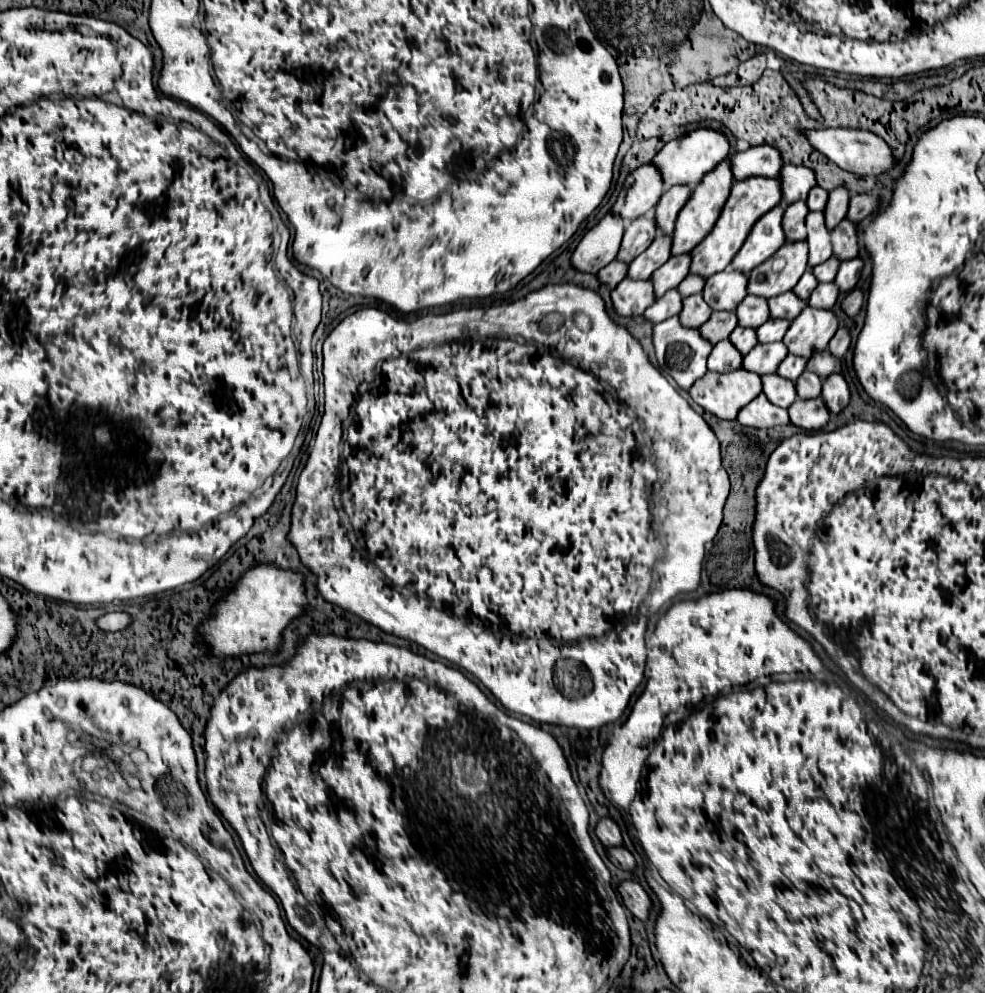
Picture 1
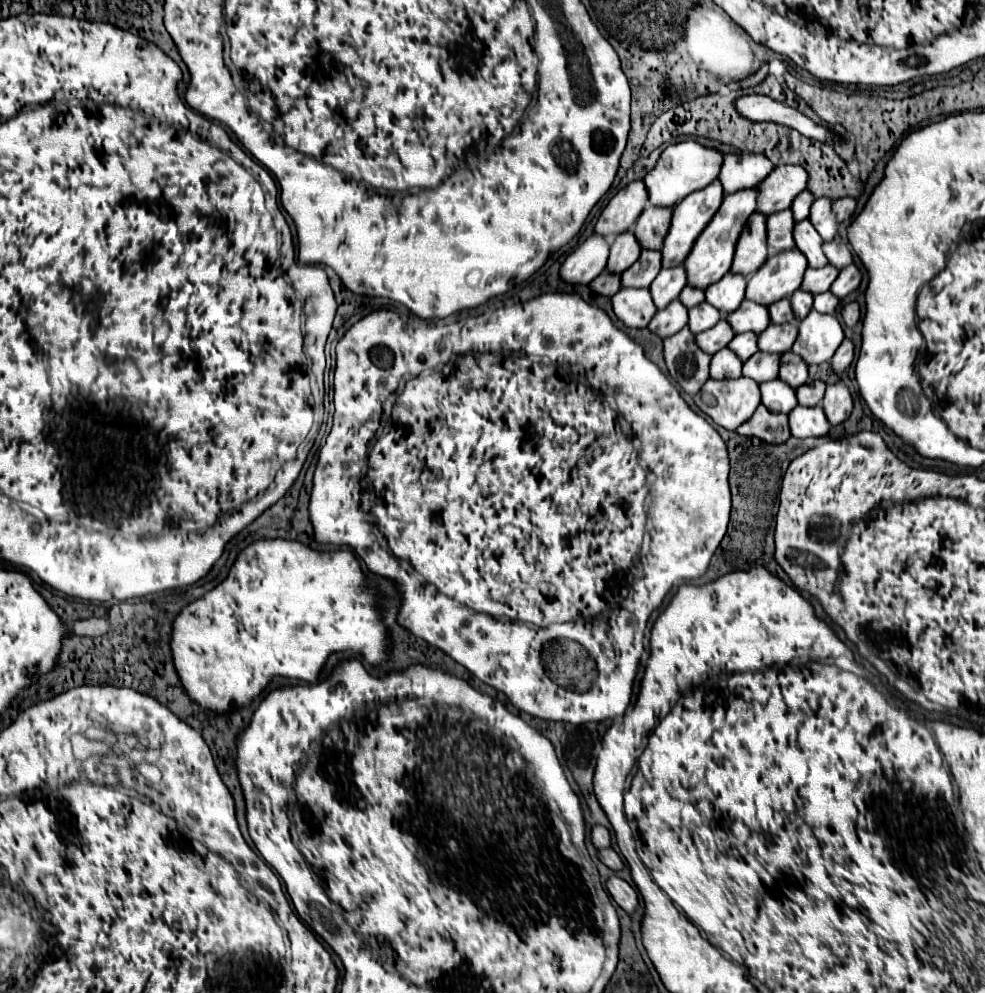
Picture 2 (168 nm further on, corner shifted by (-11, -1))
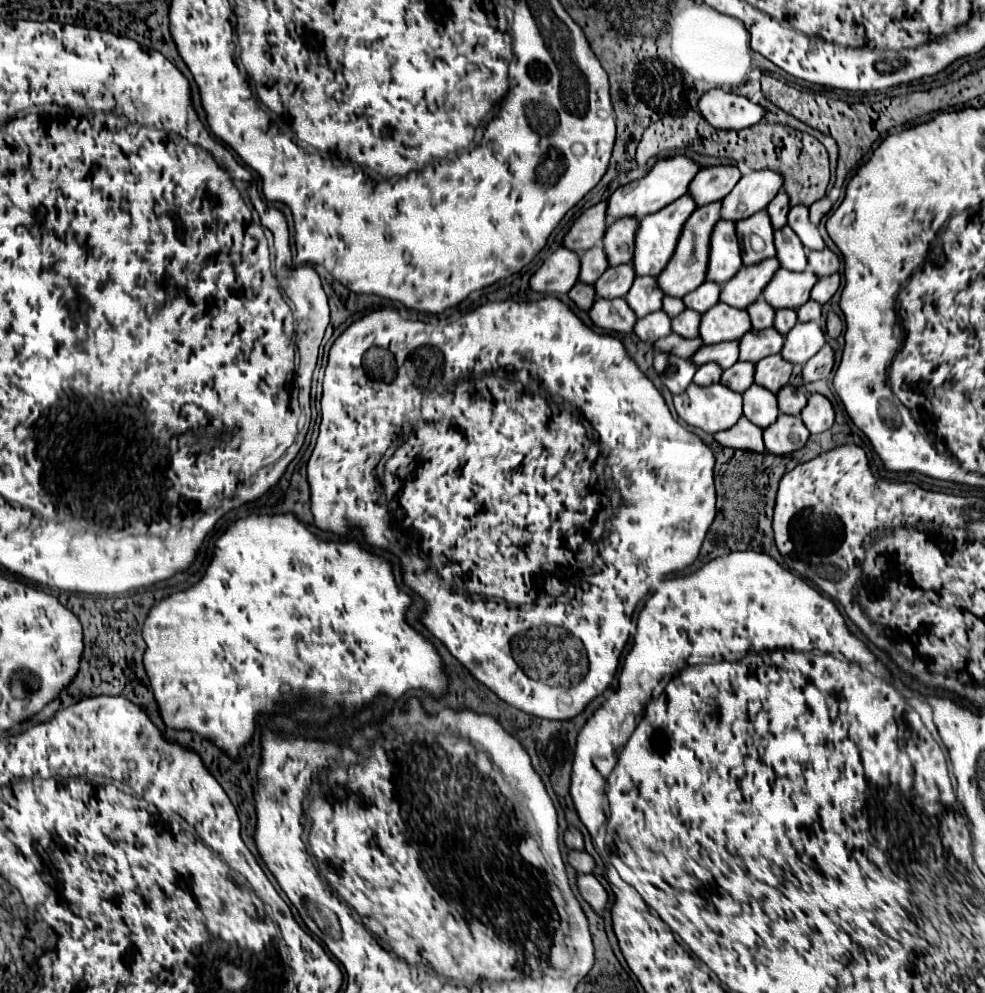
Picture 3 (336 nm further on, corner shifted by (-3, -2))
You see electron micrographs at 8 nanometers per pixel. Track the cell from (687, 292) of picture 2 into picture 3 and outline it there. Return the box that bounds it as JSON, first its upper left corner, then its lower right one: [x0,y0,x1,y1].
[662,295,686,317]

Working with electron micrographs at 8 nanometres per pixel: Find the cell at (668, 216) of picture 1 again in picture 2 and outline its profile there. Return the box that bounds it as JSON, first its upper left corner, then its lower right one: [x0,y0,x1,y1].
[634,206,672,250]

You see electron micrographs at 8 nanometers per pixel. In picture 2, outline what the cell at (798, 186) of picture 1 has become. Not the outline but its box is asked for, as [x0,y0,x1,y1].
[756,166,808,214]

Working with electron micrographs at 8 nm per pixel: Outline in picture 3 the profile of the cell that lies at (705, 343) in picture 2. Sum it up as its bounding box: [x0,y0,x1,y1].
[654,333,704,359]

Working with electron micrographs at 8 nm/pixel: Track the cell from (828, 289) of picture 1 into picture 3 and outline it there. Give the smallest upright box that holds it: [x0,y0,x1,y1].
[798,301,820,321]

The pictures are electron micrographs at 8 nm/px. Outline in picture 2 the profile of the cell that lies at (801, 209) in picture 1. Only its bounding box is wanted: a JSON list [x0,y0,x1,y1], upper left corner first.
[768,210,794,252]

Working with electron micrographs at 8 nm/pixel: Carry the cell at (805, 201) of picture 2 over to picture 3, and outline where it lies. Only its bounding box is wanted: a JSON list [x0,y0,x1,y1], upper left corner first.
[766,191,790,229]

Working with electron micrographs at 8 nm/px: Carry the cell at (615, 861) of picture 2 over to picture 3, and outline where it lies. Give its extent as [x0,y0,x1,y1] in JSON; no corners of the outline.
[568,851,596,873]

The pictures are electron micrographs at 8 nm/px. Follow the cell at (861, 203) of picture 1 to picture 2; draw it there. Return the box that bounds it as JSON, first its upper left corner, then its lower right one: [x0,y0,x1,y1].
[832,198,856,222]

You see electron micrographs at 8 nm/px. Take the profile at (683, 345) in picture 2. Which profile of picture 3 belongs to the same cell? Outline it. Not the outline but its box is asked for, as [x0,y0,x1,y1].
[654,353,696,395]

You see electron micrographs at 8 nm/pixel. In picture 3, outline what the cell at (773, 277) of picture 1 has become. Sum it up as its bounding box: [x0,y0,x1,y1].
[720,257,780,309]

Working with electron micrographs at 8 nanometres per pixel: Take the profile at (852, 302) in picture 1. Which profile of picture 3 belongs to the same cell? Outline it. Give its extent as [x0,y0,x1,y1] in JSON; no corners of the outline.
[826,311,842,337]

